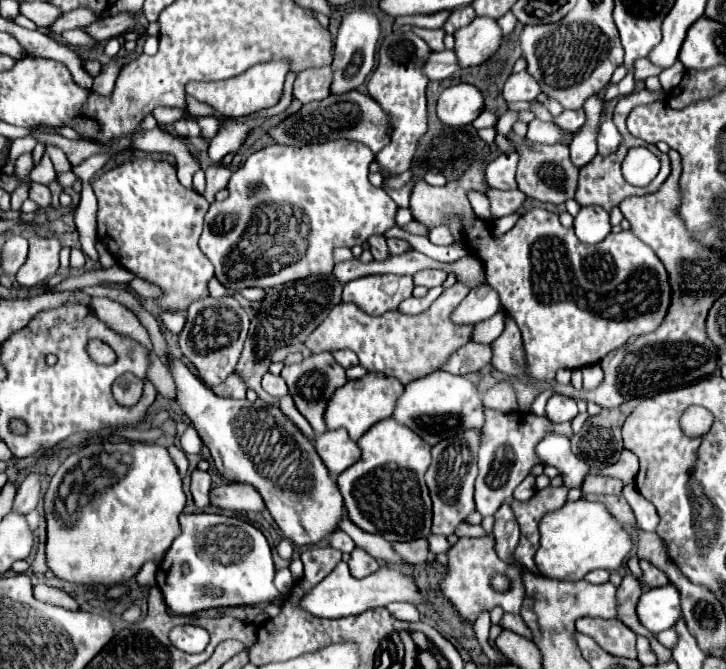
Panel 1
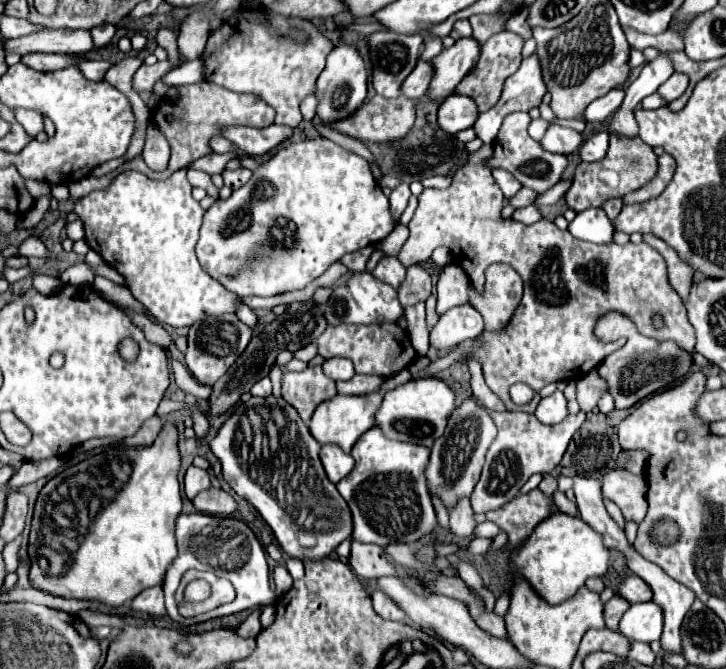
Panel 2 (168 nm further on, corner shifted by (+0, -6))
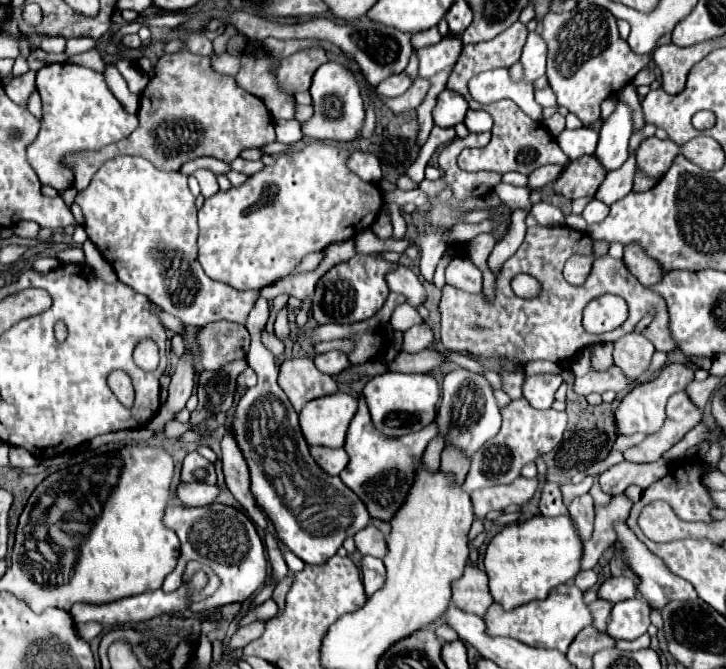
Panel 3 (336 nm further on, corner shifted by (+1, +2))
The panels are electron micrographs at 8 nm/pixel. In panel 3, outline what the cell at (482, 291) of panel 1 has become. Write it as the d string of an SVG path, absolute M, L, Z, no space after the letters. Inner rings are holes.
M423 322L419 326L413 326L405 332L405 338L403 338L403 350L405 352L421 352L425 348L429 348L435 340L435 334L433 334L433 328Z

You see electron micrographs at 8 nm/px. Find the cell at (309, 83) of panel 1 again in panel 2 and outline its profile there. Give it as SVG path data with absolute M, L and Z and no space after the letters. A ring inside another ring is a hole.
M314 94L304 98L304 102L300 104L300 112L302 112L304 120L312 120L316 116L316 98L314 98Z

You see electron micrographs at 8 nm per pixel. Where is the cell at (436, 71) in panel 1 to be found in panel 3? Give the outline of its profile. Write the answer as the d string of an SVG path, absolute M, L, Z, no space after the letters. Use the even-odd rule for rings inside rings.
M403 72L403 74L397 74L397 76L391 76L387 78L383 84L377 86L377 94L383 94L383 96L401 96L409 86L413 84L413 80Z

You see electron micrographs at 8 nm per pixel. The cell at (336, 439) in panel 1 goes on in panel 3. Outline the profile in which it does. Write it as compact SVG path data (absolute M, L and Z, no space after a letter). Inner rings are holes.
M311 446L311 456L319 462L319 466L331 474L339 476L339 472L347 466L349 456L343 448L327 448L327 446Z

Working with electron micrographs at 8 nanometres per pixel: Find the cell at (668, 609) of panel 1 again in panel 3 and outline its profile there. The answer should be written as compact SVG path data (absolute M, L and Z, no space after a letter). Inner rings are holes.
M631 598L617 602L611 612L607 634L615 640L635 640L651 626L651 608L647 602Z

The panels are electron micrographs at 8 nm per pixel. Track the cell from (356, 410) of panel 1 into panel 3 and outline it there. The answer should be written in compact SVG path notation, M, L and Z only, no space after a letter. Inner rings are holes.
M335 392L315 398L299 414L301 430L311 446L341 448L345 444L347 428L357 414L359 398L347 392Z

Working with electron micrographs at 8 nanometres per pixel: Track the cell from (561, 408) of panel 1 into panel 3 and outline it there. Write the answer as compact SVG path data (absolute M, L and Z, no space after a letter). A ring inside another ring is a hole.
M527 376L523 384L523 396L537 410L549 410L555 402L555 392L561 386L561 376Z

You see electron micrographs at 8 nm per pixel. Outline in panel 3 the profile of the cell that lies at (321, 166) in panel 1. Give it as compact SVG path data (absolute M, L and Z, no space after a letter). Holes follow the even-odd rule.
M311 142L303 148L293 148L289 152L283 152L275 158L275 164L273 166L265 166L263 170L259 170L257 174L249 176L241 186L237 188L229 188L227 192L217 192L215 196L207 198L203 208L199 210L199 262L205 270L207 276L211 276L213 280L219 280L219 282L225 282L237 290L261 290L265 286L271 286L273 282L289 276L295 272L295 268L301 264L301 260L311 254L311 252L321 252L325 250L327 246L335 244L335 242L343 242L343 240L351 240L355 238L359 232L367 230L379 216L381 208L383 208L383 194L379 190L379 186L375 182L365 182L361 180L355 172L349 170L347 166L347 160L349 160L351 152L341 148L341 146L335 146L331 142Z

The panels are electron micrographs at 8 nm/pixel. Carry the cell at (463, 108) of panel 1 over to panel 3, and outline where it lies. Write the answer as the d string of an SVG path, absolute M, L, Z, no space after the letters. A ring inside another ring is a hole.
M443 90L437 96L437 106L433 110L433 120L441 128L451 128L463 122L469 106L467 100L461 94L455 94L453 90Z

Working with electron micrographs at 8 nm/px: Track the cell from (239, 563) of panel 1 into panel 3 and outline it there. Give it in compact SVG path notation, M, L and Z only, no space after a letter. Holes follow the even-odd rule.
M211 504L203 508L185 508L185 506L169 506L165 510L163 522L167 528L175 530L175 534L181 540L181 556L175 566L175 570L165 578L163 590L173 592L181 586L181 576L185 570L185 564L189 560L199 560L205 562L215 570L215 574L221 578L221 588L205 598L203 602L189 604L189 610L194 613L202 613L205 610L215 610L227 604L243 602L251 598L259 586L265 584L267 580L267 558L265 558L265 548L261 544L261 538L253 526L253 522L243 514L241 510L235 510L233 506L225 504Z

